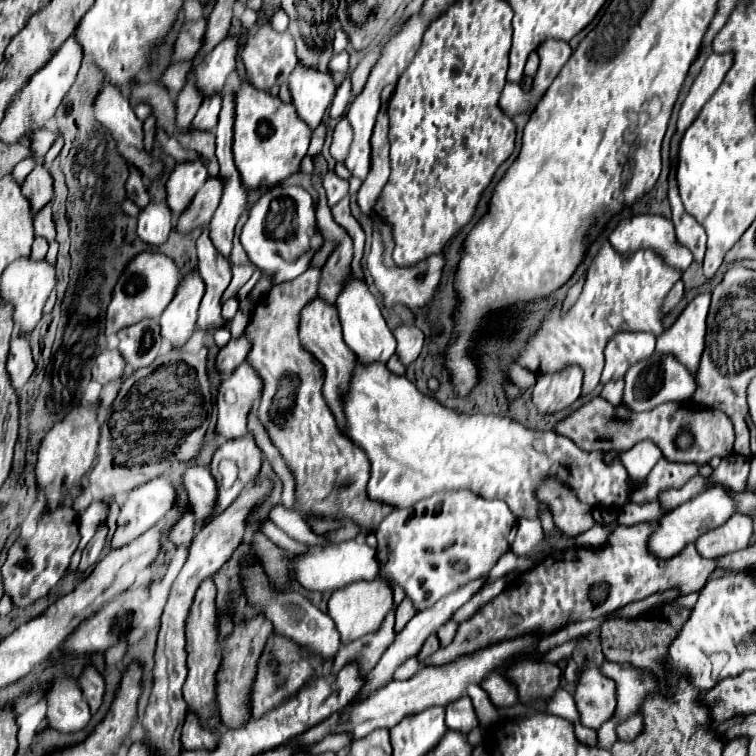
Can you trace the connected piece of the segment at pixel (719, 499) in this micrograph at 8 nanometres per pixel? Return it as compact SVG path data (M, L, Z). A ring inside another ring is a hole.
M712 487L706 493L686 501L684 505L680 505L678 509L668 511L666 515L662 515L656 523L654 533L648 537L648 545L646 551L650 551L654 557L658 559L668 559L672 555L676 555L678 551L682 551L684 545L694 543L694 539L698 539L702 533L722 525L722 521L726 521L726 517L730 517L730 513L734 513L734 503L732 499L724 493L722 487Z

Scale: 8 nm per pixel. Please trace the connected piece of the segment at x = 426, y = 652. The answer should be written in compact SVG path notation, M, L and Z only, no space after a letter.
M430 635L422 647L422 651L418 653L418 661L422 663L424 659L428 659L432 653L436 653L440 649L440 643L438 643L438 637L436 635Z

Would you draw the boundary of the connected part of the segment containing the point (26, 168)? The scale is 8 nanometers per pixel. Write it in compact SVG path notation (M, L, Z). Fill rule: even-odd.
M28 157L20 161L14 168L12 175L15 181L21 186L27 175L36 166L36 161L33 157Z

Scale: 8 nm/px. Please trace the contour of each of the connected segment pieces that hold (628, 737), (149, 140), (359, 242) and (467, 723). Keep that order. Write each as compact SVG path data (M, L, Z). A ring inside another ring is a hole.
M634 715L628 723L622 723L620 727L618 727L618 739L620 741L632 741L632 739L636 739L636 735L642 731L642 717L638 717L638 715Z
M148 117L144 121L144 147L146 147L146 151L152 151L154 149L154 131L156 131L154 117Z
M346 195L340 203L336 203L334 207L332 207L332 215L334 215L334 219L350 233L350 237L353 240L353 259L351 262L351 271L356 275L356 277L360 277L360 279L365 279L364 272L361 266L361 260L364 255L364 241L366 241L366 235L364 235L364 231L362 231L362 227L360 227L360 223L352 217L352 213L350 213L350 195Z
M460 697L460 701L454 701L446 707L446 725L454 731L460 731L460 733L470 733L474 727L478 727L478 717L474 713L474 707L472 707L472 701L470 697Z

